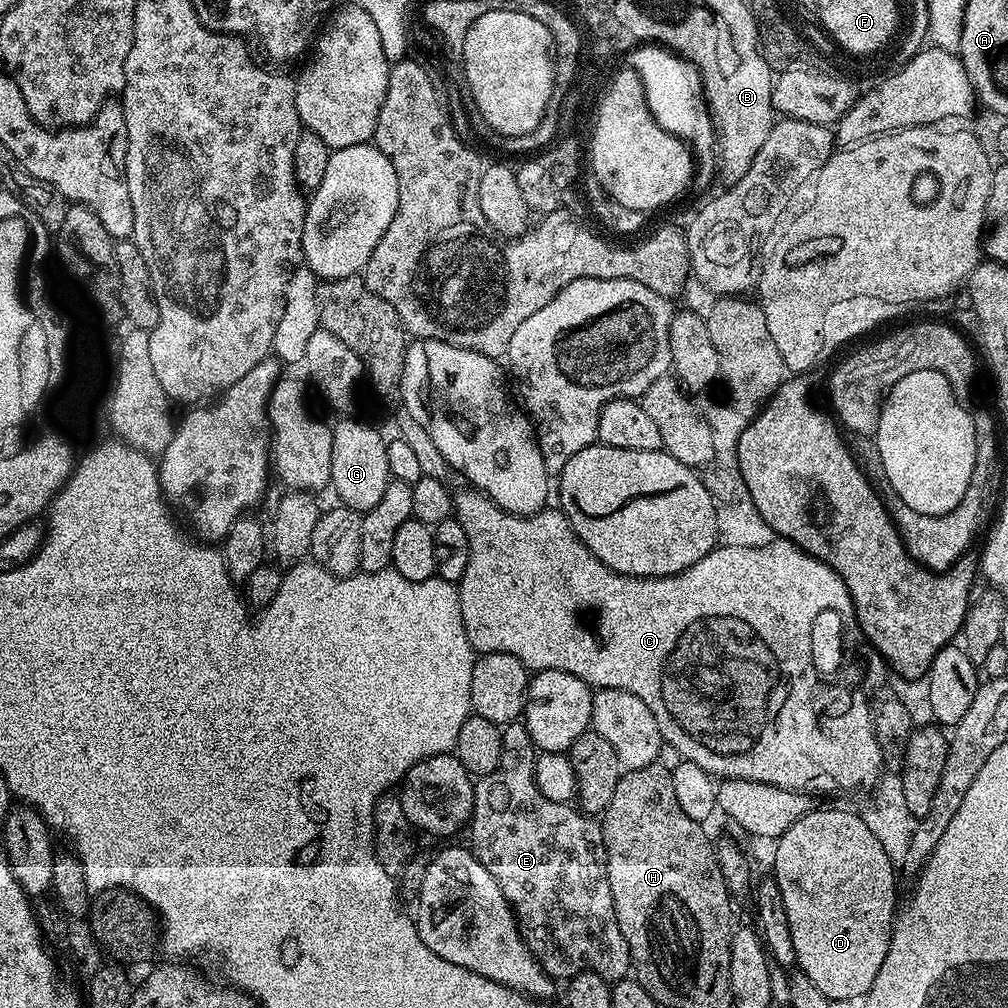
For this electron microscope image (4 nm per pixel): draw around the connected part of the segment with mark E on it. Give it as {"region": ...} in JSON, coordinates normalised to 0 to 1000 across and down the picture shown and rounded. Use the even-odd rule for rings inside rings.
{"region":[[[518,716],[499,719],[498,752],[496,759],[486,768],[475,771],[470,778],[468,795],[468,837],[466,844],[494,875],[494,883],[504,893],[512,906],[512,918],[516,929],[528,943],[543,968],[553,974],[563,973],[574,964],[588,964],[601,973],[620,971],[627,959],[627,951],[613,923],[613,911],[609,907],[609,891],[605,891],[605,875],[601,863],[601,839],[599,823],[586,809],[575,805],[566,797],[546,796],[530,776],[530,755],[533,747],[528,733]]]}

